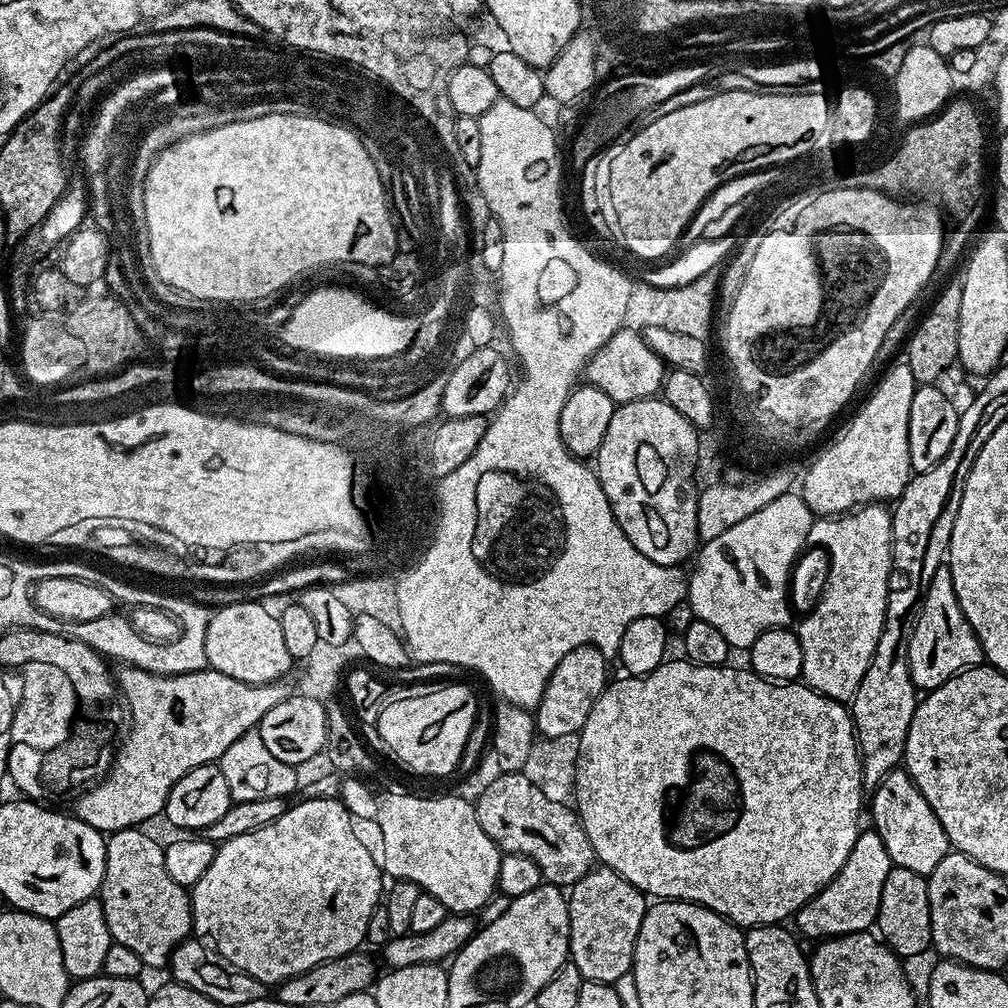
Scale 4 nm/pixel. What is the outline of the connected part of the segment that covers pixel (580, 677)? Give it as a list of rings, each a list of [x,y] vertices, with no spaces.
[[[593,644],[578,646],[554,666],[554,674],[546,682],[546,690],[542,694],[539,704],[534,709],[536,717],[536,731],[541,737],[550,739],[562,735],[575,737],[584,727],[586,718],[590,718],[590,710],[594,702],[603,694],[610,683],[608,676],[609,657],[602,654]]]

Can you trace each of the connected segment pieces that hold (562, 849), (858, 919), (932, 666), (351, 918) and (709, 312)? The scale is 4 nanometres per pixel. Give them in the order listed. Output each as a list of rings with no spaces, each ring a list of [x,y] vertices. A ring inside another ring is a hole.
[[[502,772],[501,776],[483,791],[482,796],[475,800],[474,807],[478,826],[482,826],[482,830],[490,834],[490,838],[499,846],[501,853],[513,852],[526,854],[526,858],[534,858],[534,862],[538,862],[541,877],[549,884],[574,885],[587,872],[591,872],[597,863],[596,851],[594,846],[590,846],[590,838],[580,824],[579,815],[567,803],[546,798],[546,794],[542,794],[542,790],[534,786],[523,772]]]
[[[875,830],[861,831],[840,873],[813,900],[803,904],[796,912],[795,931],[801,937],[809,936],[812,942],[869,931],[876,923],[882,886],[886,886],[886,874],[890,874],[893,867],[890,854],[886,854],[886,842],[882,842]]]
[[[941,566],[930,582],[930,590],[924,599],[918,622],[914,626],[914,638],[910,638],[910,674],[917,689],[931,690],[942,686],[951,676],[966,668],[985,663],[986,657],[976,631],[970,626],[958,598],[954,594],[952,575]]]
[[[341,799],[300,800],[293,808],[285,807],[282,818],[270,822],[270,826],[223,841],[206,874],[190,889],[195,935],[222,954],[226,962],[234,962],[238,970],[246,970],[269,986],[330,958],[357,951],[365,943],[370,914],[381,903],[386,884],[380,881],[382,868],[377,857],[375,860],[360,841],[355,826],[352,813]]]
[[[719,267],[710,269],[692,283],[677,288],[658,288],[643,282],[637,283],[630,294],[629,305],[624,315],[625,325],[637,330],[659,326],[664,330],[672,330],[705,341],[712,326],[720,273]]]

